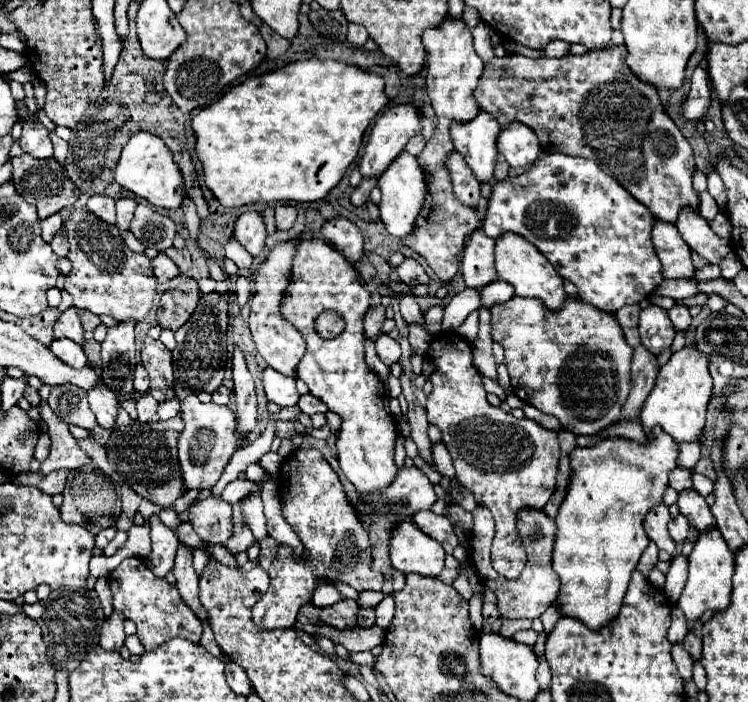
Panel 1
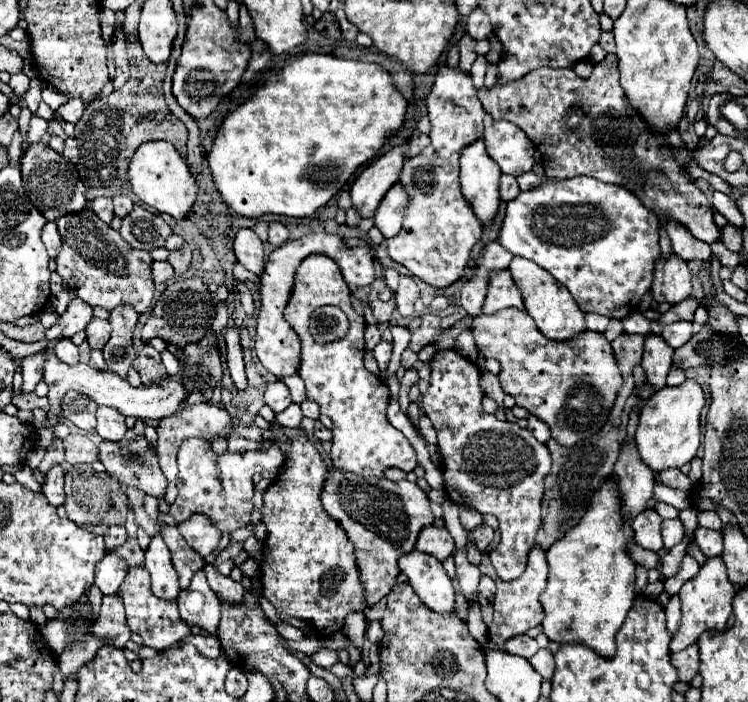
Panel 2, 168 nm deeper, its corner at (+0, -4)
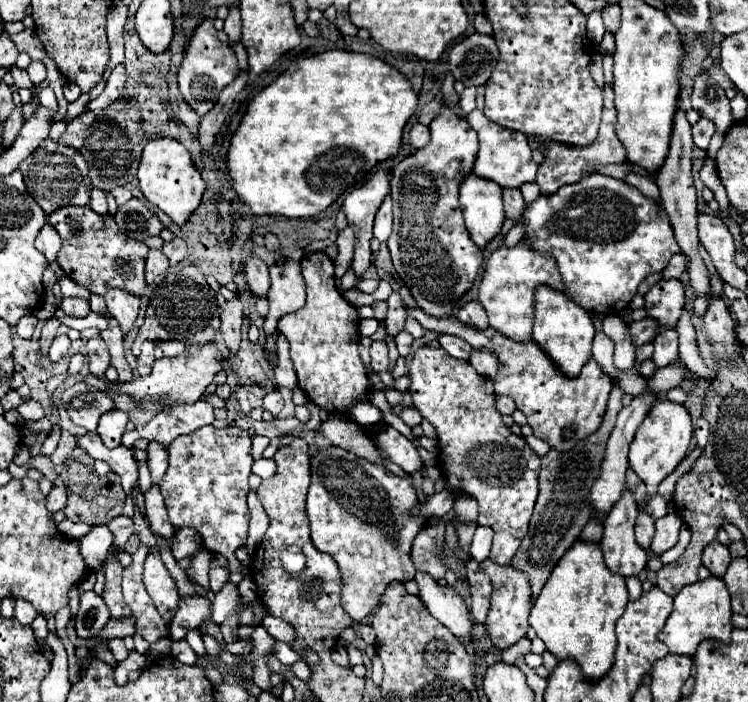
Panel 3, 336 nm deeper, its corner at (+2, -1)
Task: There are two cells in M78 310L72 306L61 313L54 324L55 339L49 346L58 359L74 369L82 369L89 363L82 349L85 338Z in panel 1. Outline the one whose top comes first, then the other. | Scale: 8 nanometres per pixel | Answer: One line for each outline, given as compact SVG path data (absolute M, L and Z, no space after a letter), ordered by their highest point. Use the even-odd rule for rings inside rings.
M70 307L62 312L54 324L53 333L55 339L71 339L77 345L82 346L85 342L84 329L78 313L77 307Z
M54 339L49 348L58 359L66 363L66 366L74 369L82 369L89 363L82 346L77 345L71 339Z

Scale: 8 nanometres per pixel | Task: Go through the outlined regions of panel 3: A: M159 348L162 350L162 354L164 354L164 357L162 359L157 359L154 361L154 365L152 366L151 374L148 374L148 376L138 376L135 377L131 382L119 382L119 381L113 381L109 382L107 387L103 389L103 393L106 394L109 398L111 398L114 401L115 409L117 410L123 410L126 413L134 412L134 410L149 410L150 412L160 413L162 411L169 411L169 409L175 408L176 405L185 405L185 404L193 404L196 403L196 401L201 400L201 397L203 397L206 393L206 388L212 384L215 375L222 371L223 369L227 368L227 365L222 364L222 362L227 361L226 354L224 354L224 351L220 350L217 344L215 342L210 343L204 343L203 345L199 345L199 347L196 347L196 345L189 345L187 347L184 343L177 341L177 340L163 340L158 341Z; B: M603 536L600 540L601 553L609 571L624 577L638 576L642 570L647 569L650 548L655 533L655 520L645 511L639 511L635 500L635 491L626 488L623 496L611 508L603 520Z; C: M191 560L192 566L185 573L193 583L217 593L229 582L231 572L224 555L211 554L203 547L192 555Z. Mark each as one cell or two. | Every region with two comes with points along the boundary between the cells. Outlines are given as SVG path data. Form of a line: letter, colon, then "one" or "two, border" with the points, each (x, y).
A: two, border (188, 347), (184, 353), (172, 357), (164, 357)
B: two, border (639, 511), (634, 523), (635, 541), (649, 552)
C: two, border (212, 554), (207, 572), (209, 587)

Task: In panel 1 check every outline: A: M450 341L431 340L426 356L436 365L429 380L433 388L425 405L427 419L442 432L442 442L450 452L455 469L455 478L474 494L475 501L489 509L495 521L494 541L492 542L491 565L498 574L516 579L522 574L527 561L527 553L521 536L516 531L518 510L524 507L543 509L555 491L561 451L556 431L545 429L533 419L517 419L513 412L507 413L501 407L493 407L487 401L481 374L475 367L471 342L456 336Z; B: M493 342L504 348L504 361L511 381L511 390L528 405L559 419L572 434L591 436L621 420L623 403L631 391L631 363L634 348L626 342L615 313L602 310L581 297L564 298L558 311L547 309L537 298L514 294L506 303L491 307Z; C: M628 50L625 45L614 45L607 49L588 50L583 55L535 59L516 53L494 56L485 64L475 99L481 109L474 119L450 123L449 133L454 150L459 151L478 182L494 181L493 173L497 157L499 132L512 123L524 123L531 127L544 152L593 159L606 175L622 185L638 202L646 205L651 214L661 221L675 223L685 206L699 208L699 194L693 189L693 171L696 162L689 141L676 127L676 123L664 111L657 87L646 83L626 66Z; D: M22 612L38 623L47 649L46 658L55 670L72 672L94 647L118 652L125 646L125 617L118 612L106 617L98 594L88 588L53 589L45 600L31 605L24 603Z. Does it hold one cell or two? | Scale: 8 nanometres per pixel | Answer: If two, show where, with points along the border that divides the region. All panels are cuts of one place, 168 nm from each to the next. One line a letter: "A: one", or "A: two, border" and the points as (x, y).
A: one
B: one
C: two, border (481, 108), (487, 110), (497, 120), (502, 129)
D: two, border (106, 617), (98, 634), (99, 645)

